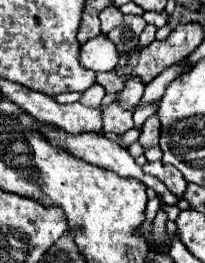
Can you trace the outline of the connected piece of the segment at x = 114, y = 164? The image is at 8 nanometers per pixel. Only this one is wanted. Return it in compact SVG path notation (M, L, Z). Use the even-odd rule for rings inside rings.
M45 125L41 131L43 131L43 135L45 135L51 143L55 143L55 145L59 145L59 147L65 147L71 155L75 155L75 157L79 157L79 159L85 159L87 163L93 163L93 165L97 165L97 167L111 169L111 171L115 171L115 173L121 175L121 177L133 177L133 179L145 183L149 189L153 189L165 205L177 205L177 201L179 201L177 195L173 195L171 191L167 191L167 187L163 187L163 183L161 183L159 179L155 179L153 175L143 173L143 169L135 163L135 159L129 155L127 149L123 149L123 147L119 147L117 143L105 139L103 135L67 135L65 131L61 131L61 129L57 129L57 127L51 127L51 125Z

